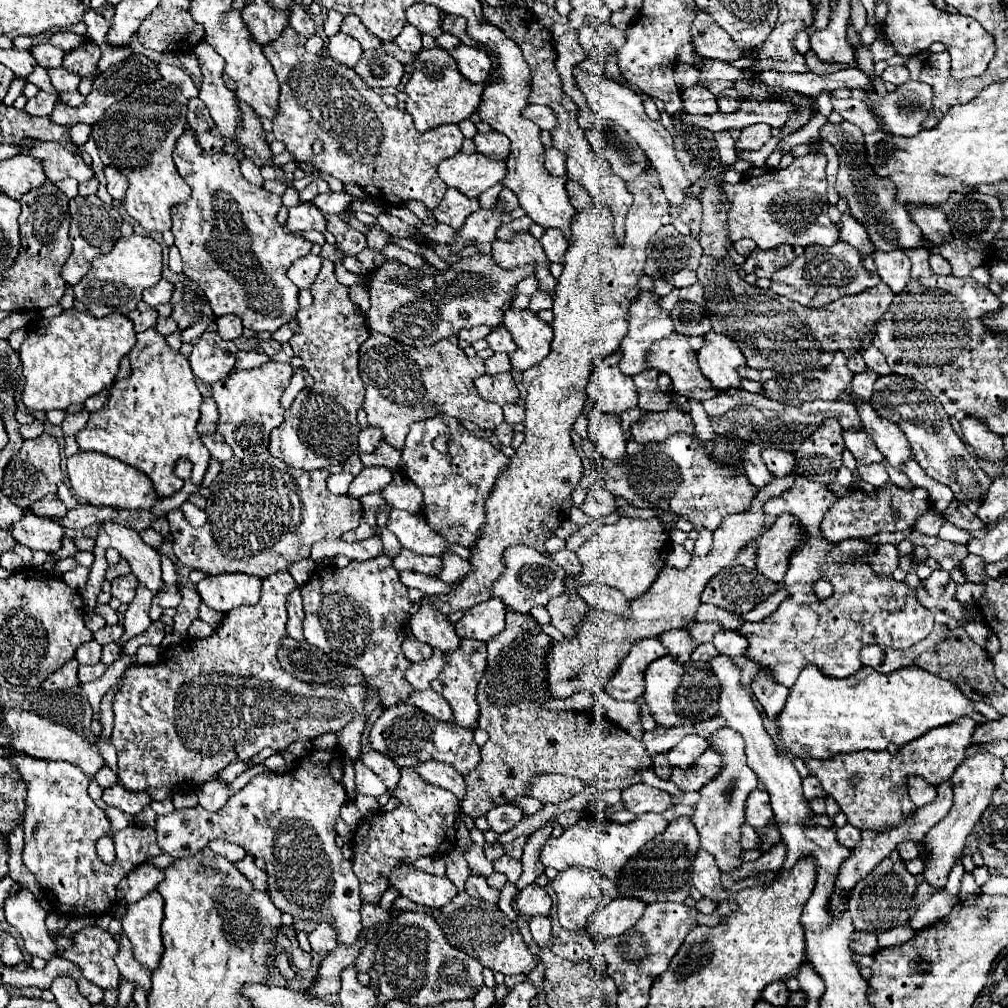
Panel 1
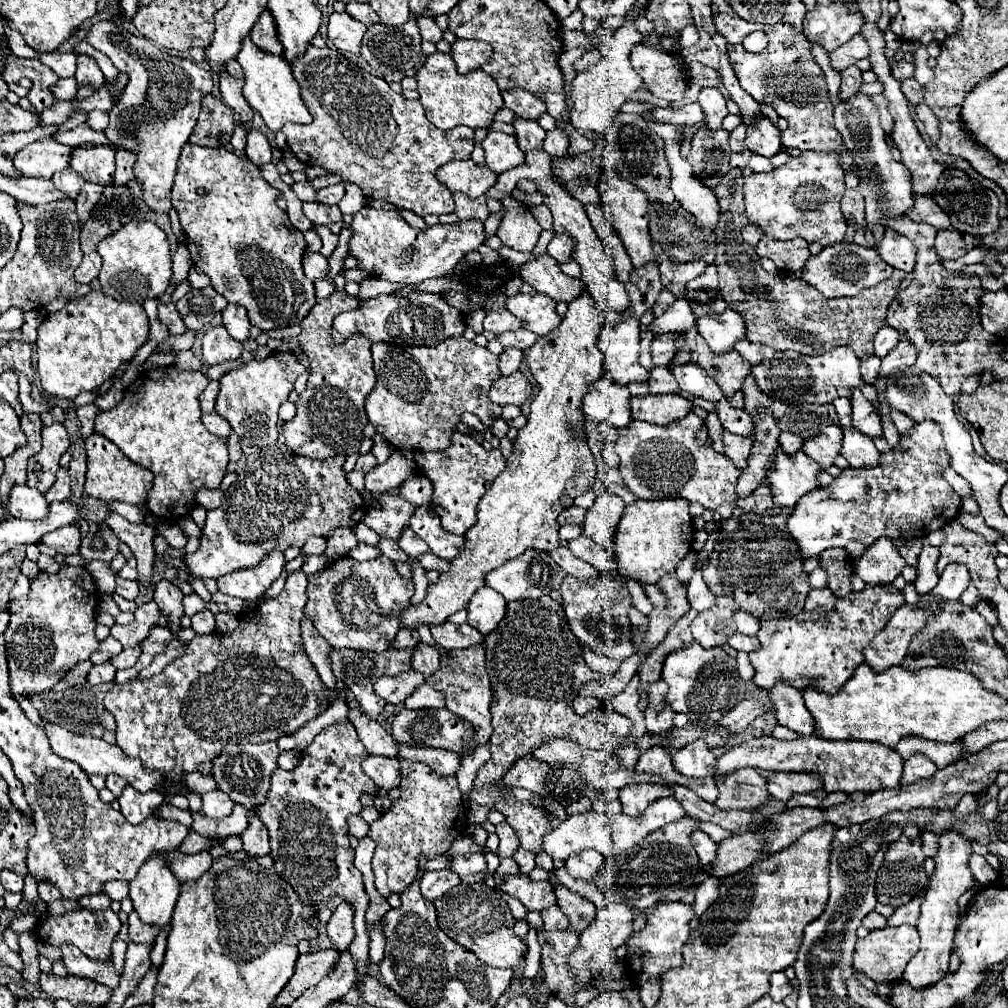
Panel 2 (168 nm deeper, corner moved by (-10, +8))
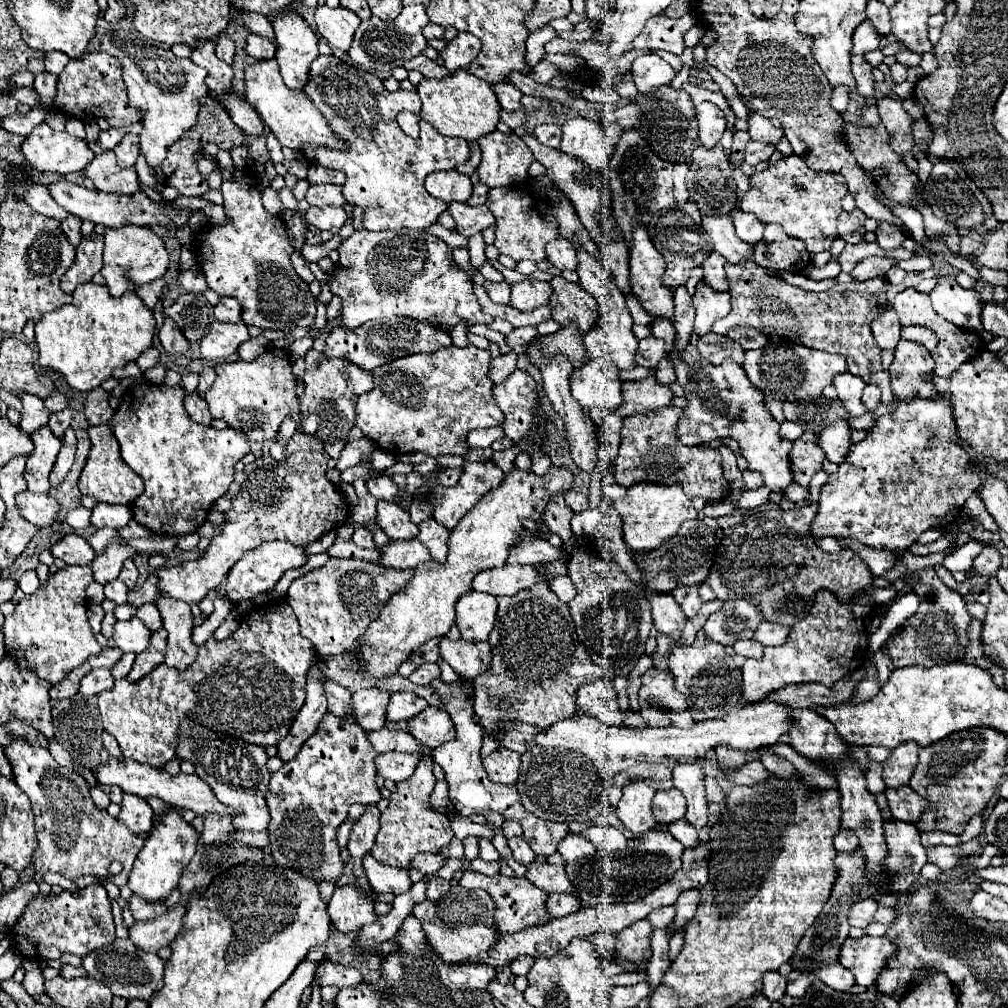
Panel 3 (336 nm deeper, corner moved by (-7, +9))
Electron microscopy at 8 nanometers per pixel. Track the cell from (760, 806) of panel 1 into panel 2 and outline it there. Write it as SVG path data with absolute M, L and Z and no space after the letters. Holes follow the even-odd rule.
M740 768L724 776L716 776L718 784L718 800L714 802L718 808L740 808L740 810L752 810L768 800L768 790L766 790L766 778L756 770L756 768Z

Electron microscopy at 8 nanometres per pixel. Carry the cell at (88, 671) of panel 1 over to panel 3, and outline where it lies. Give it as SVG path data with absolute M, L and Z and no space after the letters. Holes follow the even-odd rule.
M107 667L103 669L95 669L91 673L87 673L83 679L81 679L81 693L83 695L99 695L101 691L107 691L113 687L113 675Z

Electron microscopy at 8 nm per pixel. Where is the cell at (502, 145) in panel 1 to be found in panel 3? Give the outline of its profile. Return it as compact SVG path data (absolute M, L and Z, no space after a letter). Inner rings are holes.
M491 131L479 139L479 145L481 145L481 163L479 163L481 183L489 187L505 187L505 185L521 185L529 179L527 169L533 161L533 153L519 135Z

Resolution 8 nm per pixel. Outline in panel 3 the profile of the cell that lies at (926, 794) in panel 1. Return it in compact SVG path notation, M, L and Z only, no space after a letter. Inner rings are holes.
M903 743L897 749L893 749L891 757L881 763L883 781L887 787L897 789L901 785L909 785L909 779L917 767L917 759L919 759L917 753L919 753L917 743Z

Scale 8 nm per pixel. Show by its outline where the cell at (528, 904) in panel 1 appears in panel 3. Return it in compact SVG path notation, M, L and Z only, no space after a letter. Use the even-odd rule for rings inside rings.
M465 871L463 877L459 879L461 887L479 887L485 889L493 901L497 903L497 929L499 933L517 933L521 929L539 925L539 923L547 923L549 921L549 913L545 911L545 901L547 901L547 893L541 891L539 887L533 887L533 883L529 883L527 877L507 877L507 875L481 875L475 871Z

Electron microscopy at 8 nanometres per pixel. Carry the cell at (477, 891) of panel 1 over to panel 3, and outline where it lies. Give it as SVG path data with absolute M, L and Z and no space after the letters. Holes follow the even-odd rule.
M421 853L421 855L417 855L417 859L413 859L413 867L421 869L425 875L433 875L445 863L447 863L447 857L439 855L439 853Z

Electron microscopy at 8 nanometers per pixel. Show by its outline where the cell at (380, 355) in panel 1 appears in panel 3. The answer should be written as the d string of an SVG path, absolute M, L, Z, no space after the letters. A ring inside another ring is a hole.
M449 345L433 353L413 353L399 357L373 369L375 389L357 399L355 425L379 449L391 455L425 453L439 455L467 455L467 433L473 429L495 427L503 421L489 383L489 349L475 345Z

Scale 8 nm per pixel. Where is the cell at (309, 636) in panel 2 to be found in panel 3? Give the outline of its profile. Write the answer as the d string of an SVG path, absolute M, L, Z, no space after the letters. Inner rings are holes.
M315 655L307 671L307 701L301 707L299 715L295 717L295 723L291 725L287 737L277 745L279 757L283 761L289 761L297 755L299 747L305 743L305 739L309 739L309 735L313 735L313 729L317 727L321 717L327 713L325 691L323 691L327 677L321 671L323 665L325 665L325 659L321 655Z

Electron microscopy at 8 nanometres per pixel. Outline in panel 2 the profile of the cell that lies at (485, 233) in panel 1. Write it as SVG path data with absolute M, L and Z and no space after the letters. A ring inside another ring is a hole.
M364 206L354 214L352 222L352 240L348 244L348 254L358 260L358 268L368 274L368 278L388 280L402 284L394 296L408 296L418 292L416 286L428 278L440 278L454 272L456 262L478 248L484 242L484 224L480 220L456 222L452 226L432 226L424 232L418 232L406 224L406 220L396 210L374 210Z

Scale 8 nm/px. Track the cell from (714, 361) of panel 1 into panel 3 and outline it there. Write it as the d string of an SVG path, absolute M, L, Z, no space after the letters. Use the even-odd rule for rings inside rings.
M699 283L697 293L693 295L693 305L695 305L695 333L703 337L711 333L715 321L729 315L731 297L729 293L709 291L709 287L703 287L703 283Z

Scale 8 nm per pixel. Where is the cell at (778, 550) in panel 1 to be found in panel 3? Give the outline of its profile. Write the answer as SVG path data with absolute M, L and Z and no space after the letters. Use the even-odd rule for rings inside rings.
M921 399L913 403L899 403L889 415L877 419L875 427L865 441L855 443L847 459L839 465L839 471L829 475L821 487L817 499L817 515L809 525L811 537L819 543L825 537L855 539L873 549L907 549L917 537L931 529L945 529L957 519L965 499L977 489L977 479L965 471L969 455L957 439L957 427L951 413L951 405L945 399L937 403L925 403Z

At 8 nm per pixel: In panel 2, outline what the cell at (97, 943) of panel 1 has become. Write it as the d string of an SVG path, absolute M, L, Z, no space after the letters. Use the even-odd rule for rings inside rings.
M80 908L80 910L74 910L74 912L66 912L66 914L46 914L44 920L38 920L34 932L36 932L36 938L42 942L42 944L50 944L54 948L62 946L62 944L72 944L72 946L78 946L88 958L92 960L108 960L112 950L112 942L114 938L118 936L120 932L120 918L116 912L112 912L110 908L106 910L88 910L88 908Z

